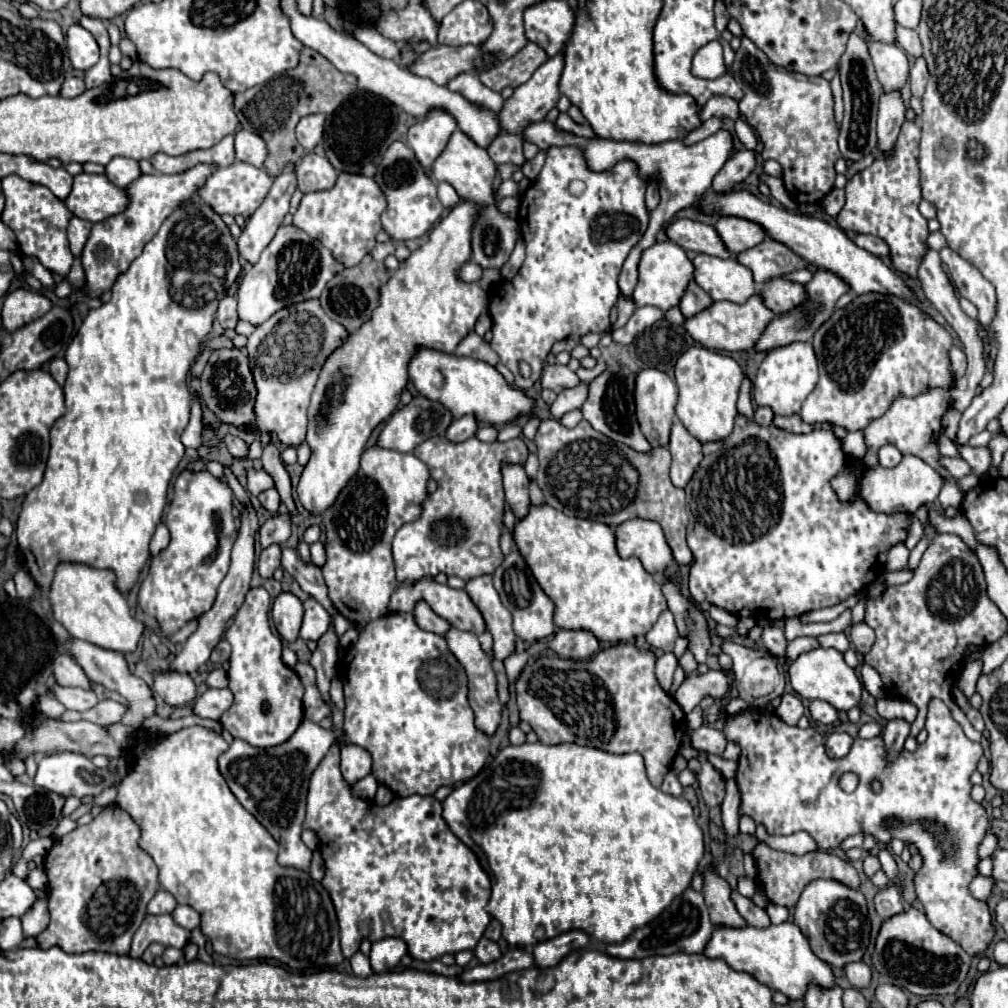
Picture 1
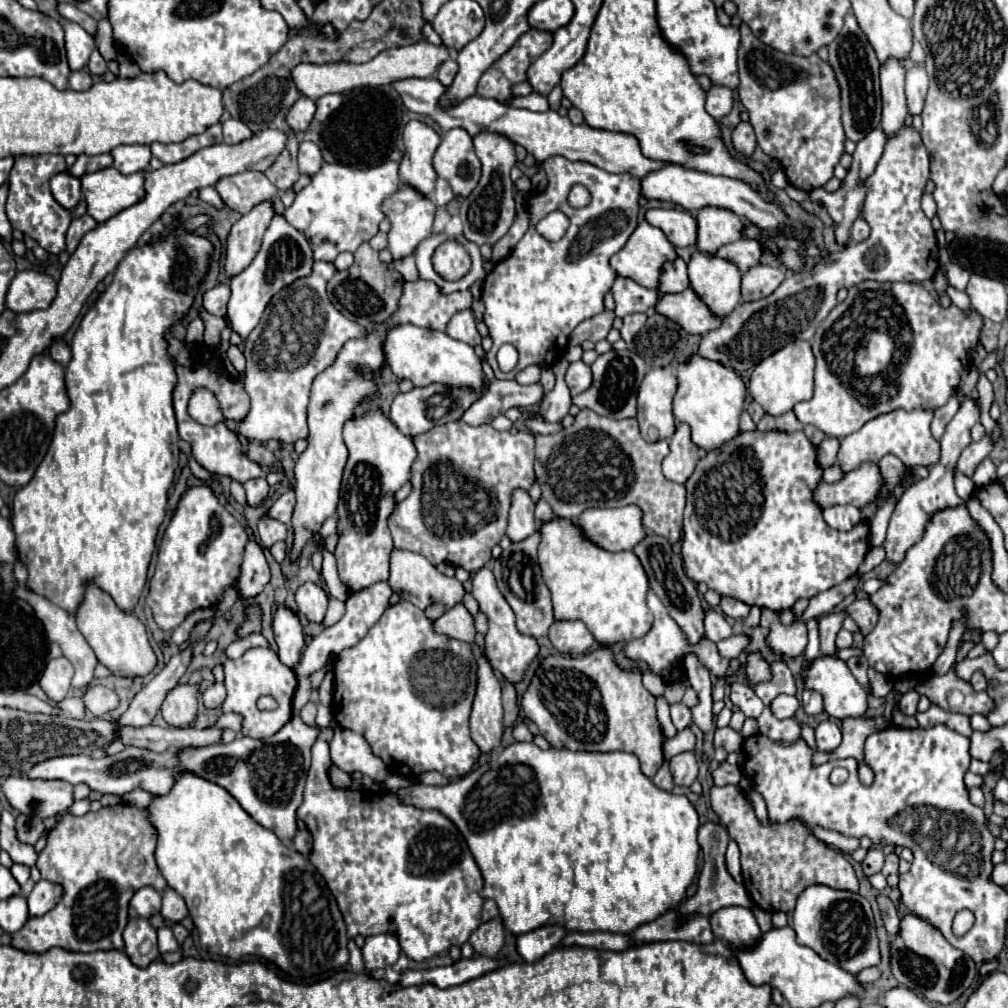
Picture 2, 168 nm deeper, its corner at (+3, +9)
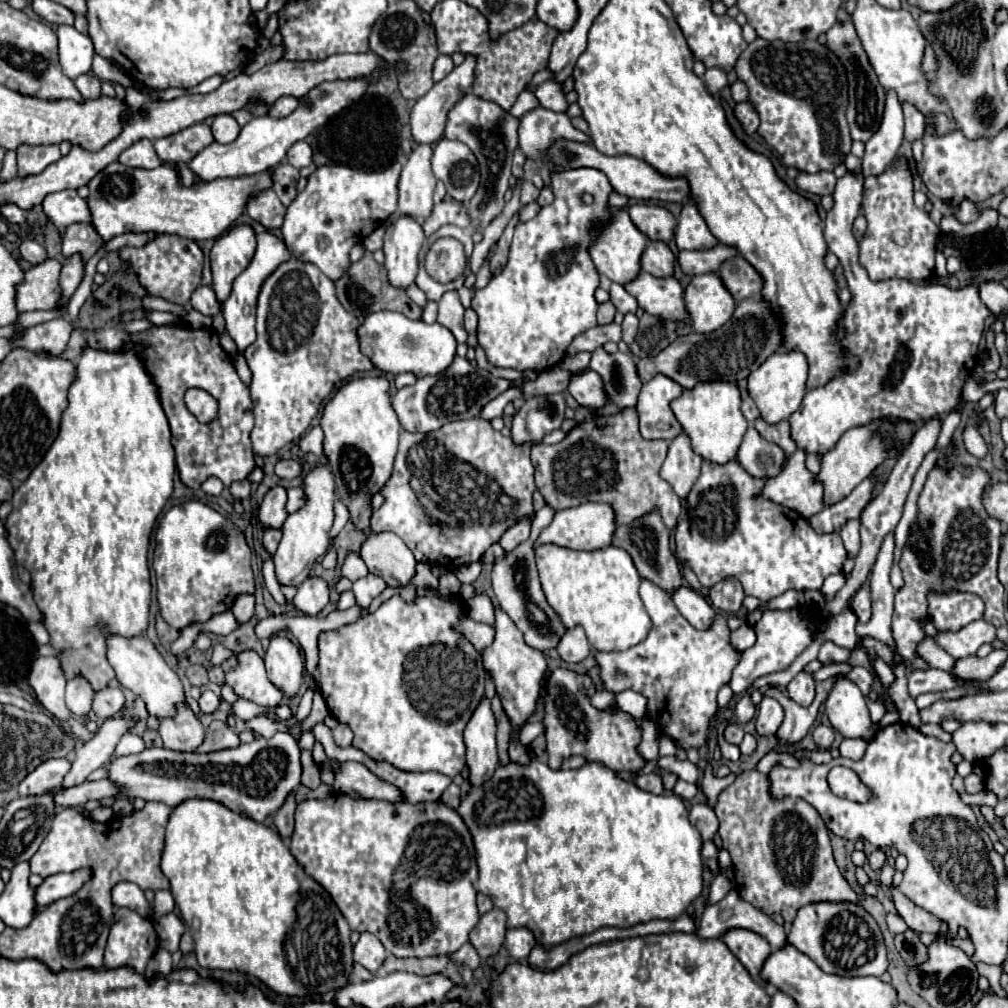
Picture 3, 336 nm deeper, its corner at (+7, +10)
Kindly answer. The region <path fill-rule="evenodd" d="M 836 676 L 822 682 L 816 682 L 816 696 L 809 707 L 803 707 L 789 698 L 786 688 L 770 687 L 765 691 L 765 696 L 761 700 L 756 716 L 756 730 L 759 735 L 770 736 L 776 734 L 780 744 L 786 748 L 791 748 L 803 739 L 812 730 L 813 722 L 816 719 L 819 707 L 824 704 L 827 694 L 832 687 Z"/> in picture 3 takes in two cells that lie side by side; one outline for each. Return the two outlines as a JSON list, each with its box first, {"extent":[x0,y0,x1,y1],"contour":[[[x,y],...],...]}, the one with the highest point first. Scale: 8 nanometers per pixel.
[{"extent":[765,676,836,748],"contour":[[[836,676],[822,682],[816,682],[816,696],[809,707],[803,707],[789,698],[786,688],[770,687],[765,691],[766,697],[773,697],[784,709],[784,720],[776,731],[780,744],[791,748],[803,739],[812,730],[819,707],[824,704],[827,694],[832,687]]]},{"extent":[756,696,784,735],"contour":[[[763,696],[756,716],[756,730],[759,735],[776,734],[784,720],[784,709],[773,697]]]}]

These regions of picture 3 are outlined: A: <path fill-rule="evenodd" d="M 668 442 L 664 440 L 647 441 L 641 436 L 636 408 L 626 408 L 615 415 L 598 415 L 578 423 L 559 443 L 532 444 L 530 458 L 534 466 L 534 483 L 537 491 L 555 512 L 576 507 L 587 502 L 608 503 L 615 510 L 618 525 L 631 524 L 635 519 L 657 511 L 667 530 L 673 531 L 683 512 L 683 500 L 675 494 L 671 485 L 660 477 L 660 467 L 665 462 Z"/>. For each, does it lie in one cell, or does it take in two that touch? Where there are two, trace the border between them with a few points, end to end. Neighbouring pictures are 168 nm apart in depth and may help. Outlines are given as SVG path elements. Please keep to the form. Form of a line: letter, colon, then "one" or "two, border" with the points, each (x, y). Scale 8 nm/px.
A: one

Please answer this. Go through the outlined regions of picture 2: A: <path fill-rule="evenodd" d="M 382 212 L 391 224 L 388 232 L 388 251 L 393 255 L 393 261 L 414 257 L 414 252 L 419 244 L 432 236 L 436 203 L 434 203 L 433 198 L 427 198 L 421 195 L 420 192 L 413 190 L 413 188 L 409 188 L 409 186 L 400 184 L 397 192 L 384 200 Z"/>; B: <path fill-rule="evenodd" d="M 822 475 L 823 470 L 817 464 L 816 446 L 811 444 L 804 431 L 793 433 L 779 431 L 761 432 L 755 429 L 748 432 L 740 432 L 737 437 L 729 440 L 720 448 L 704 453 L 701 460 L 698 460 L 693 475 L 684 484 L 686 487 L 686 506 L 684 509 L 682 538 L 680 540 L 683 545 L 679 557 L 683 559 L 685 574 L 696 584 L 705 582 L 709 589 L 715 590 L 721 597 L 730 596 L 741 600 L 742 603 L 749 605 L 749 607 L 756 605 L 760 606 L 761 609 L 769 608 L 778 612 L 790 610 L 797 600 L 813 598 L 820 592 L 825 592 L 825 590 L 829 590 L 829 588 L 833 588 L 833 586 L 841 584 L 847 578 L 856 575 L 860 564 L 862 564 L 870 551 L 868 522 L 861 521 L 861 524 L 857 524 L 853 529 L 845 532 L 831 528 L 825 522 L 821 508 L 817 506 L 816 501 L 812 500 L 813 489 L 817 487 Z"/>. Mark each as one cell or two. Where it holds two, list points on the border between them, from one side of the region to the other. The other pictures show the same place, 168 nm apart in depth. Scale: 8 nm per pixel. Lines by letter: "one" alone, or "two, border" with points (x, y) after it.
A: one
B: one

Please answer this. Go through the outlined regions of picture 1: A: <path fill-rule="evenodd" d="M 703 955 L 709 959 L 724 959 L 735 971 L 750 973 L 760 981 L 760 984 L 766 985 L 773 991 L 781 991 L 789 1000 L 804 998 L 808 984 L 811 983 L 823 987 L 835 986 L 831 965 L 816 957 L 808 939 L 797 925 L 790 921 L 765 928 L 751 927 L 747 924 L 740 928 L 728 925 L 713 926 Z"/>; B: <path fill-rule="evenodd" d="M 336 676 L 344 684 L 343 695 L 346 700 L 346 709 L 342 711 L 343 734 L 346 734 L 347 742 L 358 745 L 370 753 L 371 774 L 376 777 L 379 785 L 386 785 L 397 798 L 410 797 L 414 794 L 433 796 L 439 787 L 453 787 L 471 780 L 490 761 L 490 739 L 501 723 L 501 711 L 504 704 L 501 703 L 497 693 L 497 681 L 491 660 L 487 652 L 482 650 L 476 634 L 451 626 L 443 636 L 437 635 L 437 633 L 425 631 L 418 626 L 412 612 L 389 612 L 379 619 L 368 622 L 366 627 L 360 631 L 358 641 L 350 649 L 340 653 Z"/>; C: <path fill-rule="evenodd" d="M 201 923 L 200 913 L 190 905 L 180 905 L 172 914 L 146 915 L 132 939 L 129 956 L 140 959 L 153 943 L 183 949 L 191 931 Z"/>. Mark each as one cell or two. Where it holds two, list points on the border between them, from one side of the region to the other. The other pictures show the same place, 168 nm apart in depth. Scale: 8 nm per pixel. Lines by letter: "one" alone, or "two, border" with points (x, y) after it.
A: one
B: two, border (443, 635), (447, 648), (466, 675), (466, 695), (475, 724), (490, 736)
C: two, border (172, 914), (172, 919), (177, 924), (190, 931)

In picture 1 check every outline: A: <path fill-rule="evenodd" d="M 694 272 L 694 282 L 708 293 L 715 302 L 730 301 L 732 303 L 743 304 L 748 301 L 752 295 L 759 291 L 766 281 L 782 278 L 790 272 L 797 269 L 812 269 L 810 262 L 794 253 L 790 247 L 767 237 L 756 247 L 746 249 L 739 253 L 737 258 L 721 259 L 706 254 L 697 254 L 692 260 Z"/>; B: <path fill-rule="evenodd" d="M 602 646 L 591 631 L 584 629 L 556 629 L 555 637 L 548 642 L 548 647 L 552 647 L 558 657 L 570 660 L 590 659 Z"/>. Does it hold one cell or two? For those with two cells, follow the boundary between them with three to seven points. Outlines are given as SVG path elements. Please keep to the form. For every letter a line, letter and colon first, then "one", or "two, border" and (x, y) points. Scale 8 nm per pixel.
A: two, border (737, 258), (751, 272), (753, 279), (759, 285)
B: one

